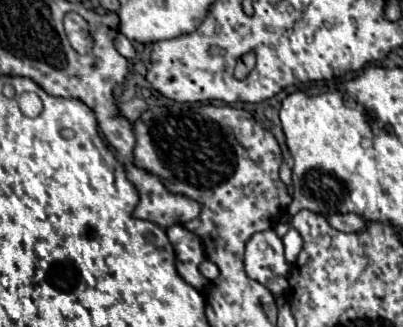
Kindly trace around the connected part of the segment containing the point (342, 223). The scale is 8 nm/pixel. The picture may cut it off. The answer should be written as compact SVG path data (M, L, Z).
M346 213L346 215L328 215L328 223L344 233L362 233L366 229L366 221L360 215Z

